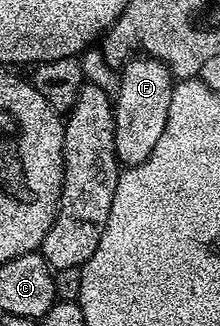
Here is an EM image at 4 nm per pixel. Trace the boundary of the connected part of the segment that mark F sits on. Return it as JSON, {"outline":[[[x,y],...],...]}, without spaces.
{"outline":[[[133,55],[119,69],[120,85],[114,91],[114,108],[118,118],[114,122],[114,146],[121,165],[131,166],[146,162],[166,130],[166,114],[170,114],[170,98],[174,77],[168,66],[152,56]]]}

